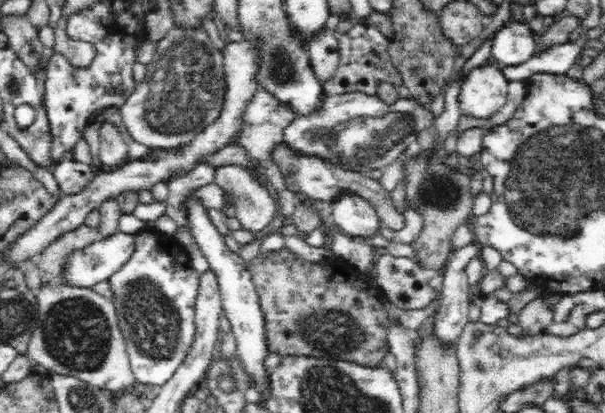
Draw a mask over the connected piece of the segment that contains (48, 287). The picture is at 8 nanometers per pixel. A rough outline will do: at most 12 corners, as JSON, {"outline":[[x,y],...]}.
{"outline":[[83,224],[37,255],[26,355],[112,396],[137,382],[115,305],[66,282]]}

